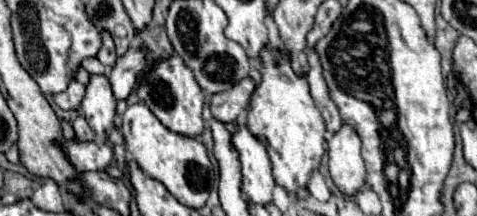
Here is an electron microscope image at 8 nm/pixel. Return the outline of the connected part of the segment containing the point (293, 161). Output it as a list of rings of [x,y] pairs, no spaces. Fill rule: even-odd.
[[[266,45],[260,51],[260,73],[262,79],[248,105],[248,129],[266,145],[276,183],[286,191],[296,193],[306,187],[308,173],[318,169],[324,155],[324,119],[310,97],[306,77],[292,71],[288,53]]]

